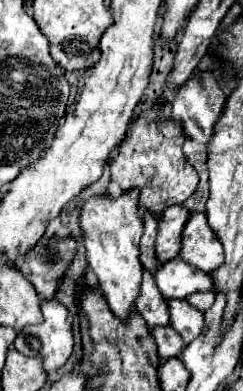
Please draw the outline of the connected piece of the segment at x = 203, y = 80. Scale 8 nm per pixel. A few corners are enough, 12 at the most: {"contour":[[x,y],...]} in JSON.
{"contour":[[210,70],[176,88],[172,118],[198,142],[212,138],[226,96]]}

